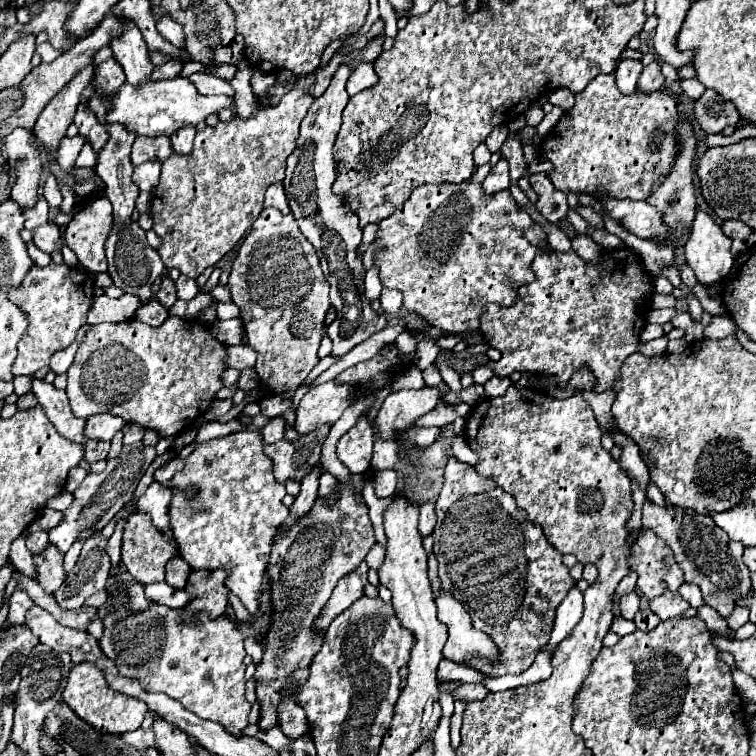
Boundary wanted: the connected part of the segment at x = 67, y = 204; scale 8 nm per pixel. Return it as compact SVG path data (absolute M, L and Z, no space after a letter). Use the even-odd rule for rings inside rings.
M64 184L60 188L60 190L63 197L63 201L60 206L60 211L67 214L73 209L76 203L76 199L73 191L70 189L70 187L67 184Z

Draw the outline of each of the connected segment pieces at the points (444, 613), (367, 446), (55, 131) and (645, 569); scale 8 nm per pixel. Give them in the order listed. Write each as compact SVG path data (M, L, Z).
M439 590L439 594L435 596L435 604L437 604L437 618L449 628L449 638L447 644L443 646L445 658L463 664L465 654L475 652L481 654L485 660L491 662L495 660L497 656L495 644L487 634L471 626L471 618L457 598L453 598L445 590Z
M365 416L357 422L357 426L341 436L337 444L337 456L353 474L363 474L369 468L373 454L373 436L373 430Z
M87 66L79 74L75 74L75 78L71 78L71 82L53 100L47 102L47 106L43 108L43 112L35 122L33 132L45 144L51 156L55 156L59 140L65 136L67 126L73 122L75 110L79 106L79 98L91 82L93 68L95 66Z
M643 530L639 534L633 544L629 564L631 570L639 574L637 588L647 596L647 600L653 600L667 590L675 592L685 582L683 570L679 570L675 556L653 530Z

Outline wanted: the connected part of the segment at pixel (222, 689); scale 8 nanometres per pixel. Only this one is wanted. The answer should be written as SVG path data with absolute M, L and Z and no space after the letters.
M173 448L159 454L140 478L137 488L122 510L115 534L107 542L107 556L111 558L111 574L123 584L127 592L127 604L109 612L103 618L103 636L99 648L115 662L123 678L135 678L147 692L163 692L173 700L179 700L183 708L191 710L203 720L219 722L229 734L243 736L243 728L249 726L251 704L245 700L245 648L239 626L229 616L209 618L199 614L195 622L179 622L179 608L161 606L145 596L145 586L137 584L127 570L121 570L121 528L131 513L127 508L138 500L154 481L157 468L167 464L171 456L177 456Z

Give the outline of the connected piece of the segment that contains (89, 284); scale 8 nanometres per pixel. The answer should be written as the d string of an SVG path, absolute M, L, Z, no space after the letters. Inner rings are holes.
M51 262L45 268L39 268L37 264L31 266L27 278L23 278L23 282L9 294L11 302L15 302L27 314L29 322L18 342L18 355L11 368L15 376L33 376L36 371L49 364L49 358L55 352L65 350L73 344L77 330L87 324L87 312L93 304L93 288L93 274L75 270L65 262Z

